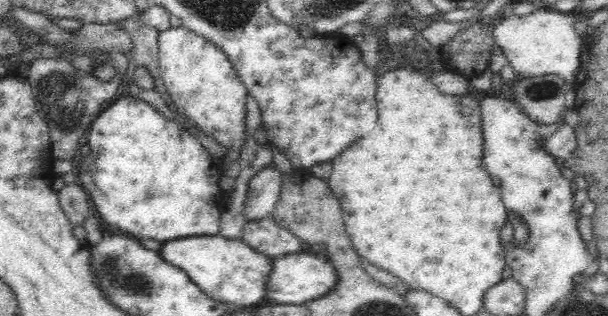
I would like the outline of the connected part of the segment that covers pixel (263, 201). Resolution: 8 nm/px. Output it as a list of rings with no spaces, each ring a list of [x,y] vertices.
[[[271,162],[269,166],[261,168],[249,178],[248,190],[245,202],[244,202],[244,217],[247,221],[259,220],[259,218],[265,218],[265,216],[271,216],[275,206],[280,199],[281,187],[283,176],[282,173],[277,170],[274,163]]]

